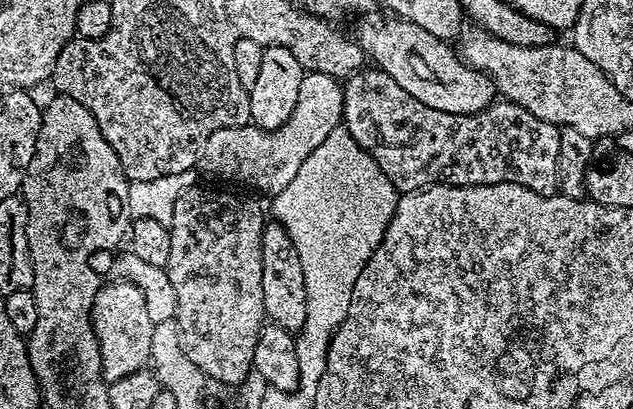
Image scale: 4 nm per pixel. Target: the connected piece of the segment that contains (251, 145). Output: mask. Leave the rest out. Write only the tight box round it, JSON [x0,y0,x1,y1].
[201,72,344,195]

